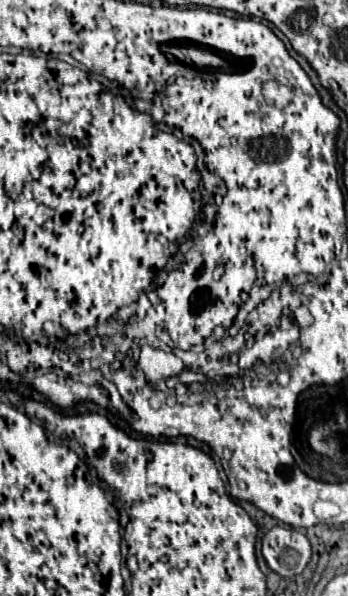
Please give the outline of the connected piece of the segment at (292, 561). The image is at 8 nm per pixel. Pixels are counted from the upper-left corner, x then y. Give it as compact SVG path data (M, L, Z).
M274 526L262 538L262 554L266 564L284 578L294 578L302 574L310 562L312 548L308 538L292 528Z

